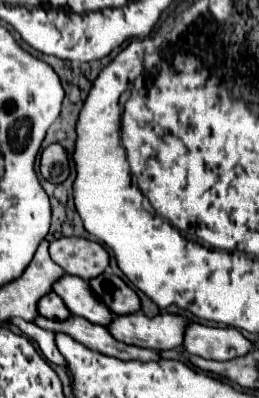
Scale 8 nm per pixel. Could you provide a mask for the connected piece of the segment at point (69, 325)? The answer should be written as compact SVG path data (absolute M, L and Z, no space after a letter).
M36 316L32 320L36 326L46 328L54 334L64 332L70 338L78 340L80 344L88 346L90 350L114 356L114 358L122 358L122 360L140 360L140 362L150 362L150 360L160 360L158 352L154 350L146 350L146 348L136 348L136 346L128 346L128 344L120 344L118 340L112 340L112 336L108 336L108 330L100 324L92 324L84 318L76 318L76 316L68 316L66 320L48 320L44 316Z

